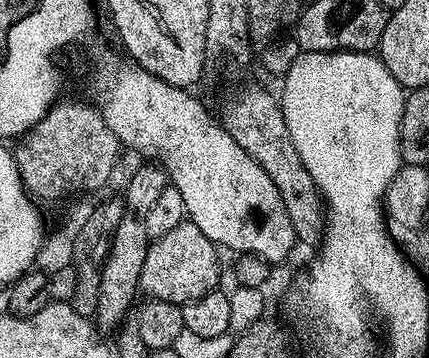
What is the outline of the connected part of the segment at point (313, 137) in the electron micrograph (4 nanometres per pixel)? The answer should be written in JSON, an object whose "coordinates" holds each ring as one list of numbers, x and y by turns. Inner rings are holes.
{"coordinates":[[337,50,333,54,298,53,282,82,285,83,281,86,279,101,283,120,287,120,287,132,291,132,295,152,299,152,299,160,307,164,307,172,311,172,311,180,315,180,327,211,327,225,316,251,317,259,298,280,297,290,291,291,289,298,293,301,294,316,303,325,318,326,320,337,330,337,330,324,343,308,369,302,369,306,377,306,383,314,385,302,377,286,377,274,387,274,403,261,399,260,402,247,393,243,392,236,385,231,387,215,383,203,391,180,403,165,401,117,407,94,389,70,382,67,380,57,356,50]]}

